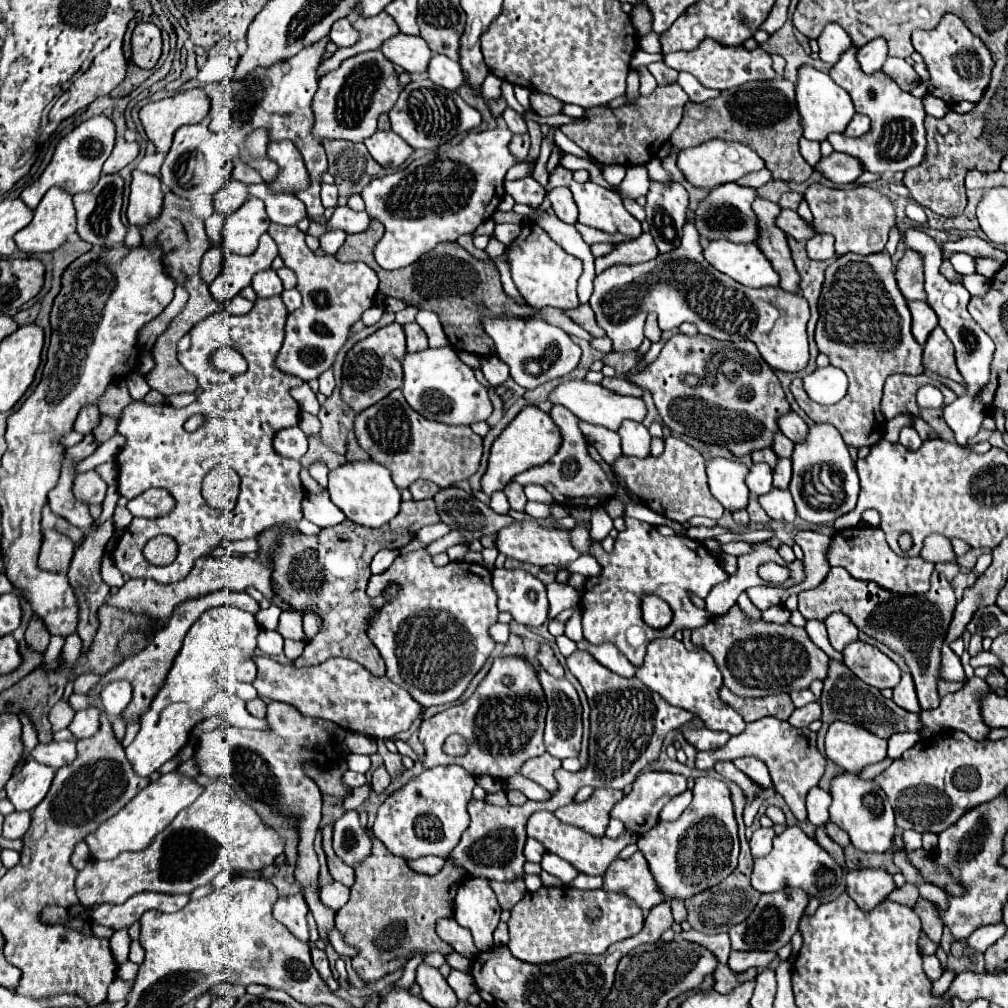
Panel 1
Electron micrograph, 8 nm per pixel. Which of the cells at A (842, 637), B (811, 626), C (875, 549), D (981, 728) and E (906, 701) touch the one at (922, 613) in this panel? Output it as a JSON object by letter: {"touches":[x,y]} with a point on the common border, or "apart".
{"A":{"touches":[847,616]},"B":{"touches":[816,619]},"C":{"touches":[884,586]},"D":{"touches":[935,707]},"E":{"touches":[915,691]}}

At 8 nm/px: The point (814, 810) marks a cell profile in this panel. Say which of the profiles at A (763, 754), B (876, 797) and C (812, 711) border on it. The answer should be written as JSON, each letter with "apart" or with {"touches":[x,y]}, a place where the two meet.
{"A":{"touches":[805,801]},"B":{"touches":[829,805]},"C":"apart"}

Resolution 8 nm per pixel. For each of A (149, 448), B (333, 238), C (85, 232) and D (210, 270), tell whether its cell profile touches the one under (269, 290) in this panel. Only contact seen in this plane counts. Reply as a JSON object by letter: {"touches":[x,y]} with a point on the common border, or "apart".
{"A":{"touches":[268,297]},"B":"apart","C":"apart","D":"apart"}

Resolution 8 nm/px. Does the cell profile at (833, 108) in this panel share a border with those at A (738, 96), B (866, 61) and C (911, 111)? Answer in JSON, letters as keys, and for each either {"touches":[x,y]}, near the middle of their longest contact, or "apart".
{"A":{"touches":[795,105]},"B":"apart","C":{"touches":[844,89]}}

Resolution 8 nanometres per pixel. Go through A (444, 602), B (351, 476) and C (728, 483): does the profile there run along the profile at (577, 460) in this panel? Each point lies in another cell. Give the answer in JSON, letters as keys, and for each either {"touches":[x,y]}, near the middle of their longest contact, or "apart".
{"A":"apart","B":"apart","C":"apart"}

